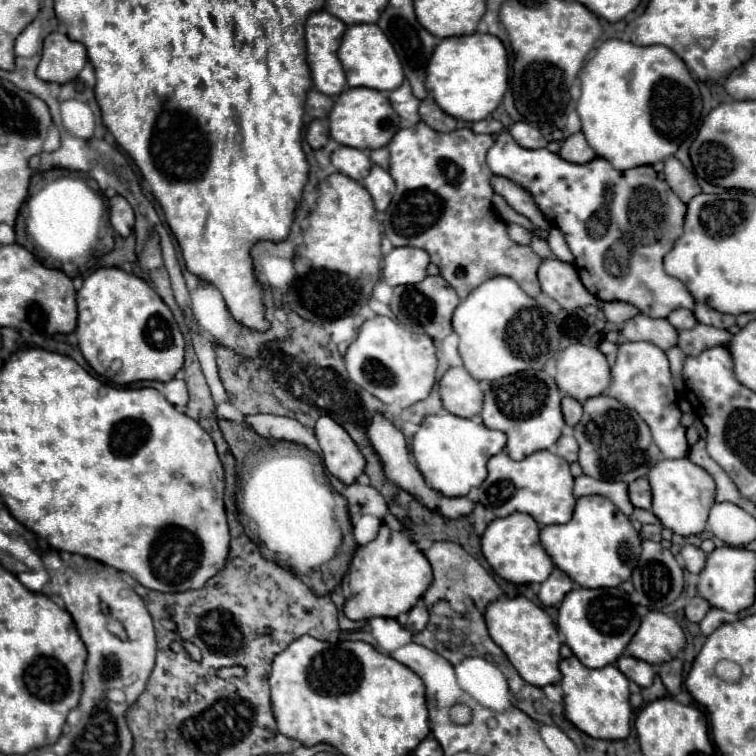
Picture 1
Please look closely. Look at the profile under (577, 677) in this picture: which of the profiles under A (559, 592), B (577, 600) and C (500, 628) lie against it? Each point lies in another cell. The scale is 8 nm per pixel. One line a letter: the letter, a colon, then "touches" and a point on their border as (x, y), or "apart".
A: apart
B: touches (590, 667)
C: touches (560, 671)

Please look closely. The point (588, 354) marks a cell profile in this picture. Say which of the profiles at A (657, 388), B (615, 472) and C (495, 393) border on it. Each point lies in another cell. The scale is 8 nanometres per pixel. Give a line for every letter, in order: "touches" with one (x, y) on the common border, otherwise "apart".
A: touches (609, 379)
B: touches (592, 397)
C: touches (556, 384)

